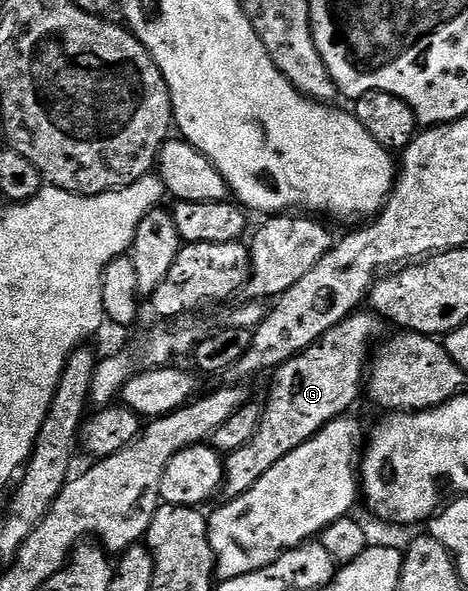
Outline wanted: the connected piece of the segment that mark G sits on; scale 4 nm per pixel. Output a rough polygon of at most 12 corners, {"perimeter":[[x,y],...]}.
{"perimeter":[[351,313],[273,370],[262,422],[225,454],[244,495],[284,455],[349,414],[381,338]]}

